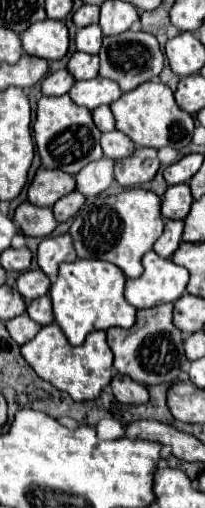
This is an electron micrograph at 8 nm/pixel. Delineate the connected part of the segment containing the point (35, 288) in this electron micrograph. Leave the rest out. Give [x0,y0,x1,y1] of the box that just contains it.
[17,269,51,303]

